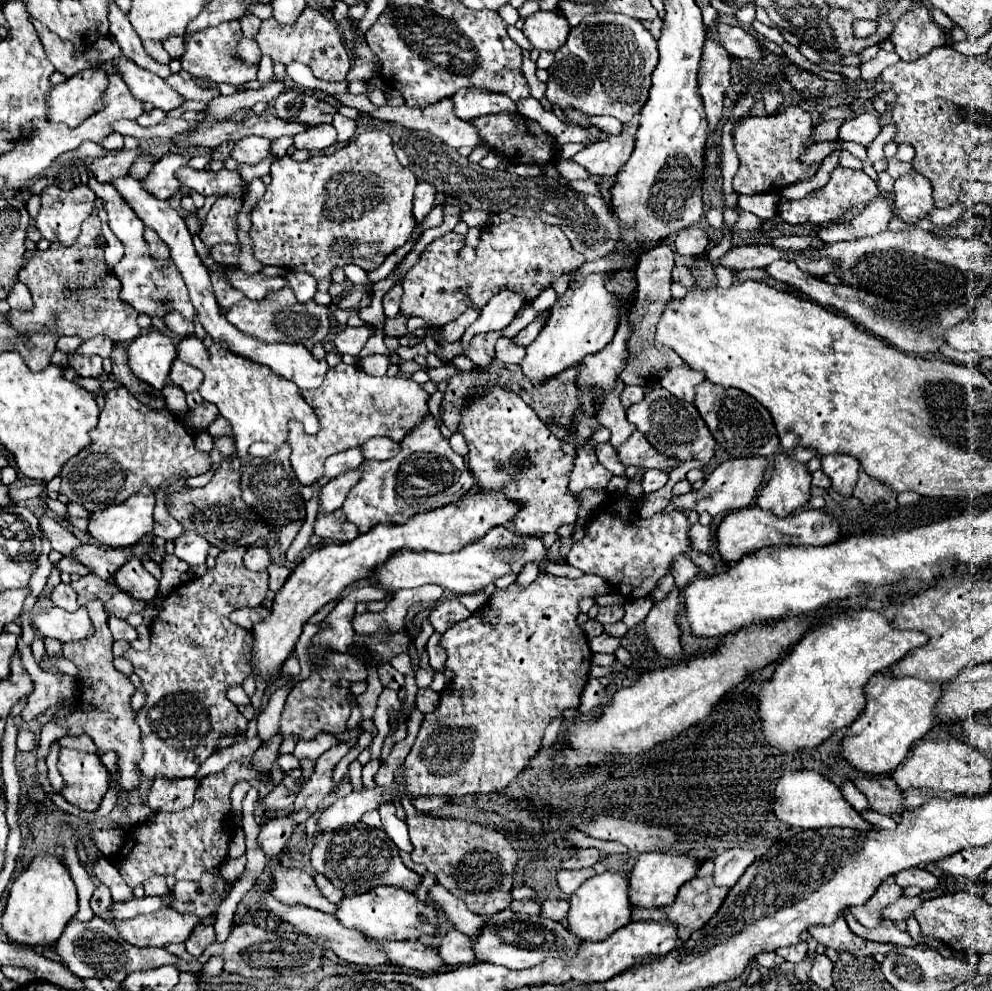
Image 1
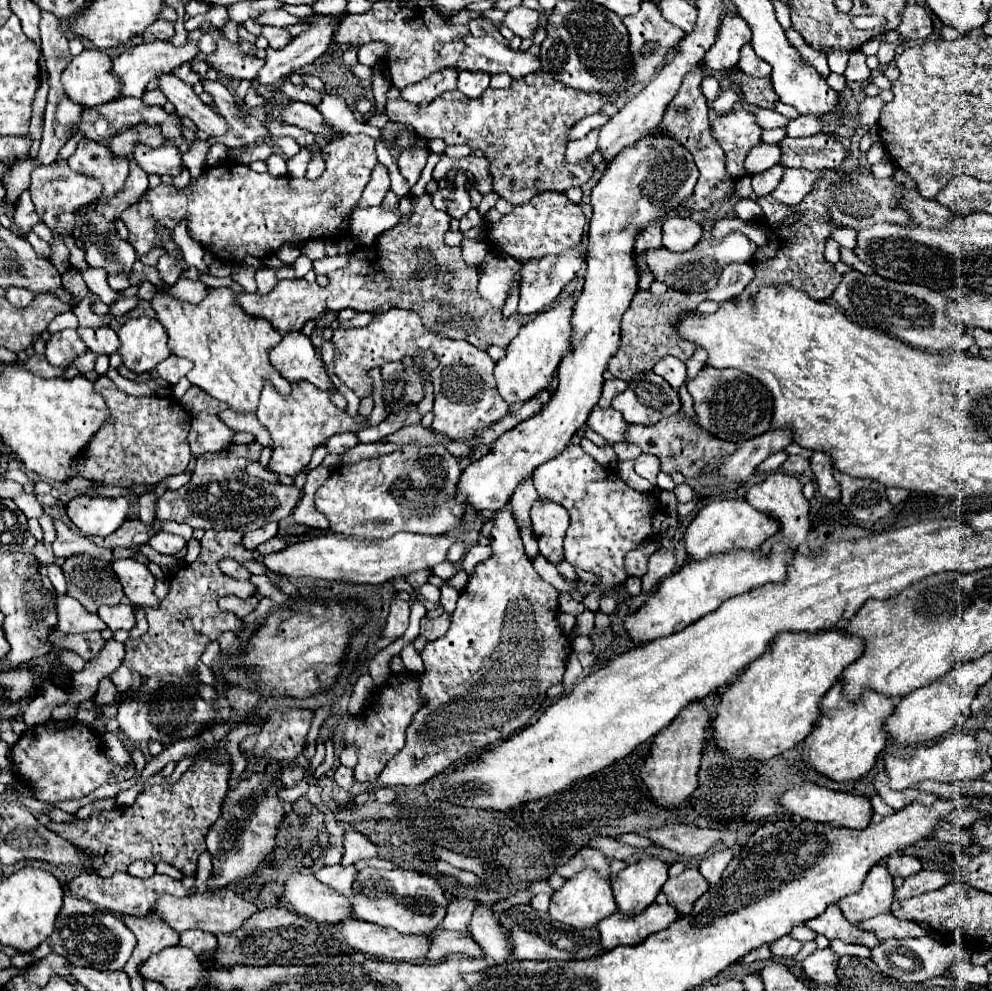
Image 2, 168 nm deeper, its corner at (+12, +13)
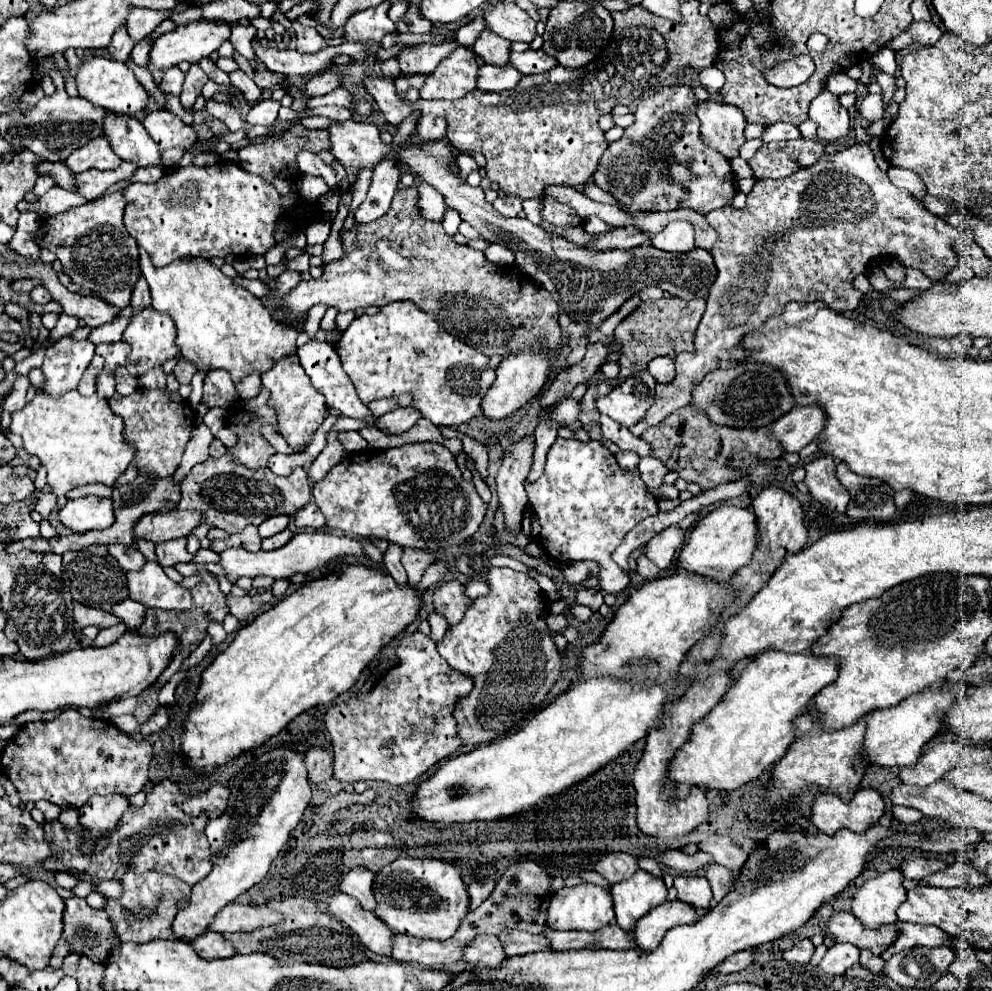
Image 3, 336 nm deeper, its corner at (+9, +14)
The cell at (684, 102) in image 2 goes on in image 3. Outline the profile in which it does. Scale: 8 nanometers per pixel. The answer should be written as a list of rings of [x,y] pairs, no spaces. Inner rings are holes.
[[[673,85],[673,87],[663,87],[661,91],[651,93],[649,97],[639,99],[637,111],[635,111],[635,123],[625,129],[623,137],[607,147],[603,153],[597,171],[593,173],[593,183],[607,193],[611,193],[617,203],[621,205],[623,211],[627,213],[653,213],[653,211],[669,211],[669,209],[679,209],[679,207],[689,207],[701,215],[725,207],[731,203],[735,195],[735,177],[731,171],[729,161],[715,149],[709,149],[701,141],[699,133],[699,119],[695,115],[695,97],[691,87],[687,85]],[[671,161],[685,165],[693,175],[691,181],[685,183],[669,183],[667,181],[667,165]]]

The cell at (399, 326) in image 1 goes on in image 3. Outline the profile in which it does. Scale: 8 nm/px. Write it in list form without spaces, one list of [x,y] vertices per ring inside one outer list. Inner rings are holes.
[[[415,187],[399,189],[393,197],[391,209],[381,219],[375,219],[367,225],[355,223],[355,227],[343,231],[341,241],[345,255],[339,261],[329,263],[321,279],[301,281],[291,293],[287,293],[279,307],[279,317],[287,315],[287,323],[297,323],[297,319],[301,319],[317,303],[337,307],[339,311],[355,311],[371,305],[383,307],[391,301],[413,301],[417,307],[431,313],[451,335],[489,357],[505,357],[523,347],[545,347],[551,353],[563,347],[561,327],[557,323],[557,303],[553,301],[551,293],[547,293],[541,285],[527,281],[527,277],[519,271],[487,261],[483,251],[455,243],[453,237],[443,231],[441,223],[423,219],[415,203]]]

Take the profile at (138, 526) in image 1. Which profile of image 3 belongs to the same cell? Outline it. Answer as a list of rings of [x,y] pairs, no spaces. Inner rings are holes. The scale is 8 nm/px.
[[[79,497],[69,499],[67,505],[59,511],[59,519],[65,527],[75,533],[85,533],[91,529],[107,529],[113,525],[113,505],[105,497]]]

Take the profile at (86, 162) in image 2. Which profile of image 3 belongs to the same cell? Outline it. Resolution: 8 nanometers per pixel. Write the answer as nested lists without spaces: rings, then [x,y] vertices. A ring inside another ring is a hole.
[[[97,137],[95,141],[87,141],[87,145],[79,147],[75,153],[71,153],[65,163],[73,173],[81,173],[87,169],[99,169],[99,171],[115,169],[121,165],[121,159],[115,157],[107,139]]]

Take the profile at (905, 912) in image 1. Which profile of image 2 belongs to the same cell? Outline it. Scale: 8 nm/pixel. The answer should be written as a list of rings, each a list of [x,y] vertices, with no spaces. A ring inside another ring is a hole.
[[[922,870],[914,876],[908,876],[904,880],[904,884],[894,890],[894,900],[904,900],[904,898],[910,898],[914,894],[924,894],[928,890],[936,890],[936,888],[940,888],[940,886],[952,882],[952,880],[954,880],[952,874]]]

